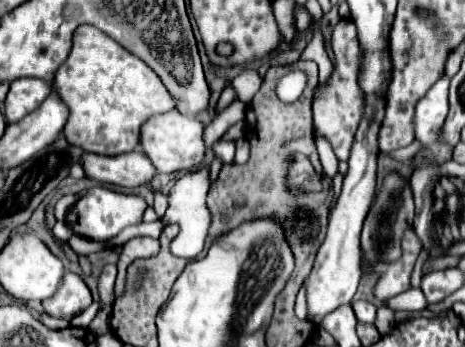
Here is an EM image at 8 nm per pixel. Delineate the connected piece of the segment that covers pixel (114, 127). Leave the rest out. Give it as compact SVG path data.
M81 26L73 36L73 50L69 60L59 68L55 74L53 86L57 88L57 94L71 110L71 116L67 120L67 126L63 130L65 138L71 144L81 146L85 152L103 154L103 156L117 156L125 152L133 152L139 148L141 140L141 126L157 114L165 114L175 108L175 98L171 92L167 92L165 84L159 80L159 76L149 68L143 60L139 60L135 54L125 50L119 42L109 38L105 32L93 28L93 26Z

